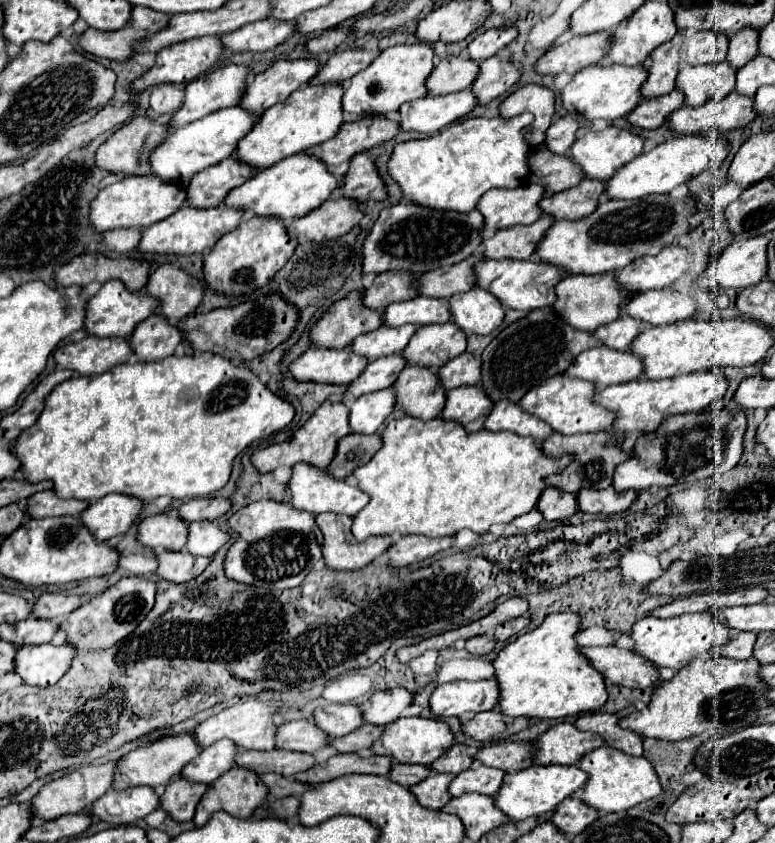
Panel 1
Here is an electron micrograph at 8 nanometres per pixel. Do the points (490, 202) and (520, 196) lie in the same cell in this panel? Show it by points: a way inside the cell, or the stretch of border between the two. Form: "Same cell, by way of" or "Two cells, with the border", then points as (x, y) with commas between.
Same cell, by way of (505, 202)

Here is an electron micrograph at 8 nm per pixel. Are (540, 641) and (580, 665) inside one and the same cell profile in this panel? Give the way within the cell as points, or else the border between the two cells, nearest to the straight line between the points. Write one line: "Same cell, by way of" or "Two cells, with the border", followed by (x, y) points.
Same cell, by way of (557, 661)

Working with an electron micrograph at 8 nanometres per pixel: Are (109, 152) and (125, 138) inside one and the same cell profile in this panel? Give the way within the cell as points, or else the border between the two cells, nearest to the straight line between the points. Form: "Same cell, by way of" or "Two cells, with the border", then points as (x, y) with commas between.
Same cell, by way of (118, 147)

